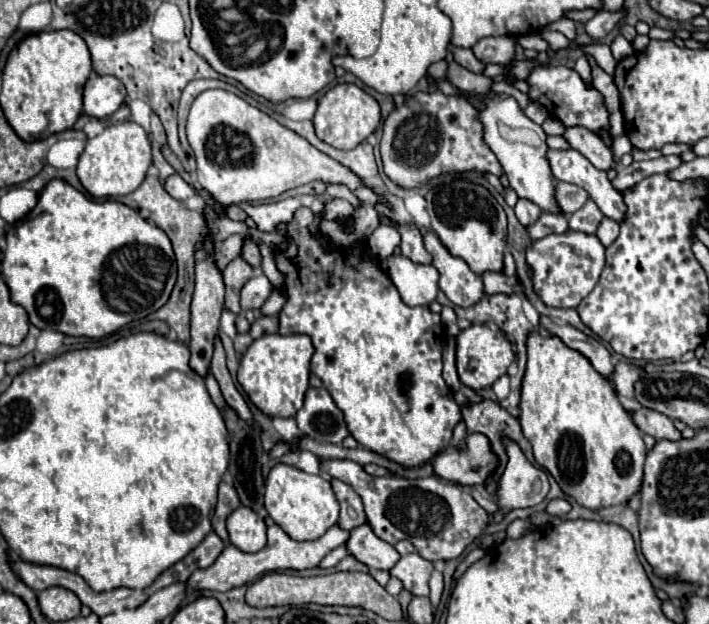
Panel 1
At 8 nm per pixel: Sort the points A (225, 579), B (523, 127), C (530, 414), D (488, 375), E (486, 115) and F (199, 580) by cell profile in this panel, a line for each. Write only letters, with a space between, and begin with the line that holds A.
A F
B E
C
D

